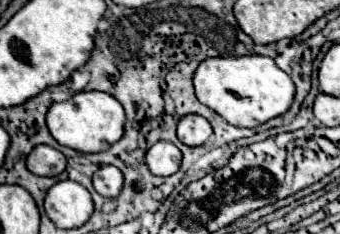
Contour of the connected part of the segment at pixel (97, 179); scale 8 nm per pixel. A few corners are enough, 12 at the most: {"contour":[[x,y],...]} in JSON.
{"contour":[[101,165],[93,187],[113,199],[123,187],[123,173],[113,165]]}

